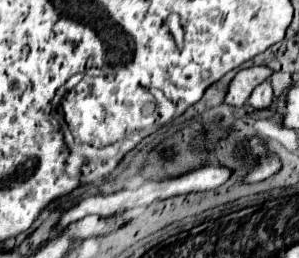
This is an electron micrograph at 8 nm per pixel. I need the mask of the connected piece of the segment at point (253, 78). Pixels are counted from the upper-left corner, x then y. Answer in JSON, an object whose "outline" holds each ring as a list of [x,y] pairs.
{"outline":[[[260,65],[260,67],[248,67],[242,69],[230,83],[228,95],[226,95],[226,103],[228,105],[244,105],[250,97],[250,93],[260,85],[260,81],[266,81],[272,77],[272,69]]]}

